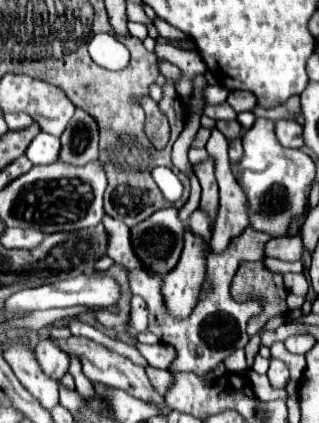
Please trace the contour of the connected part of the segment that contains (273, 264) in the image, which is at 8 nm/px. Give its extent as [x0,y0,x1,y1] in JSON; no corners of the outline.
[262,257,302,273]

